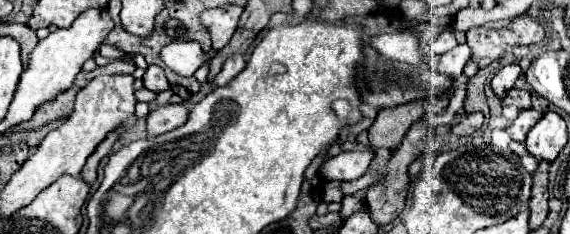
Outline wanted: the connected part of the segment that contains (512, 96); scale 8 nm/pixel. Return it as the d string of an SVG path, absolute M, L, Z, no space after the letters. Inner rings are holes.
M512 87L506 91L506 97L502 99L502 105L516 105L518 109L528 109L530 107L530 91Z

